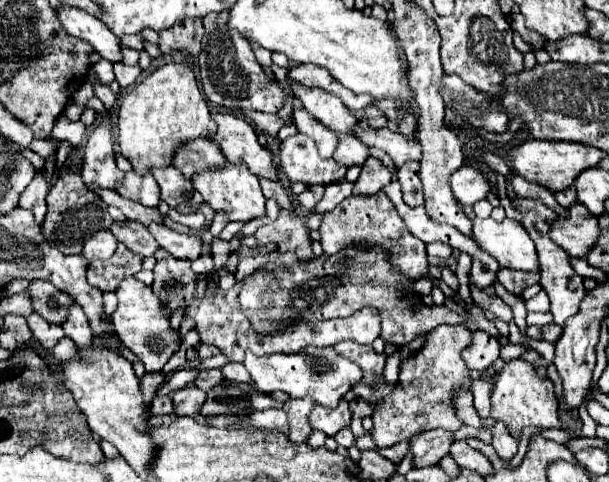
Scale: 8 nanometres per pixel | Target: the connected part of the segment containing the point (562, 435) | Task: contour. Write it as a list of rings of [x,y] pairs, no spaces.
[[[541,430],[539,434],[533,434],[533,436],[531,436],[531,440],[533,440],[535,436],[543,436],[543,438],[549,438],[549,440],[559,442],[559,444],[565,444],[565,442],[569,442],[569,440],[571,440],[569,430]]]

